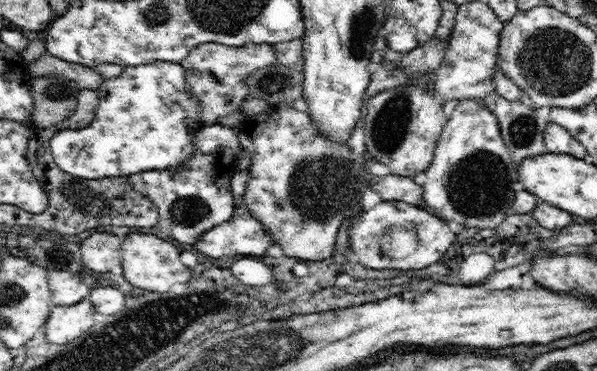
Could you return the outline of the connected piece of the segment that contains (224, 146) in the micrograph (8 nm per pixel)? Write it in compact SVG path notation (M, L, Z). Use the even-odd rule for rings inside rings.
M215 122L204 125L195 134L195 154L177 168L143 171L129 175L133 190L146 196L158 208L158 228L161 235L195 246L204 232L223 224L233 216L234 196L230 189L232 176L237 172L236 153L243 149L238 141L238 127L231 128Z

